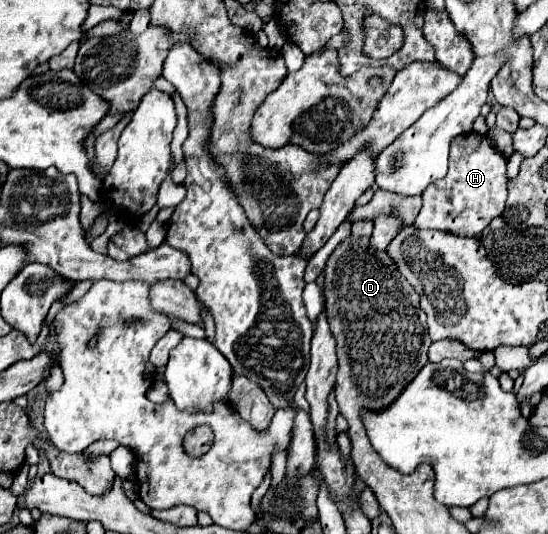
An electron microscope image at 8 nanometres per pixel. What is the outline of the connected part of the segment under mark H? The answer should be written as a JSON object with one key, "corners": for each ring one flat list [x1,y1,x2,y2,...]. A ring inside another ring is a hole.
{"corners":[[476,131,460,135,450,145,446,177,428,185,422,193,422,209,416,217,416,227,476,237,488,227,492,217,498,217,504,211,507,183,506,159,492,147,488,137,478,135]]}

